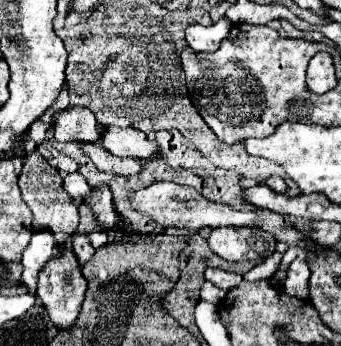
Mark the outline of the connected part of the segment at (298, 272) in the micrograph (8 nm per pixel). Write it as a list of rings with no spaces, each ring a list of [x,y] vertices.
[[[296,258],[289,266],[286,280],[282,282],[284,284],[284,290],[290,296],[297,298],[309,298],[309,278],[311,272],[306,264],[306,260],[300,260]]]

